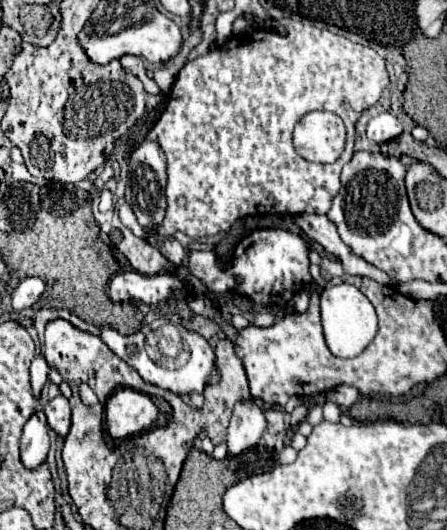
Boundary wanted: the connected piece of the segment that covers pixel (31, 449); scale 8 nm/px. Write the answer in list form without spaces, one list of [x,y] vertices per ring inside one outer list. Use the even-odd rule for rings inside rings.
[[[36,414],[26,422],[20,440],[20,458],[26,470],[36,470],[46,462],[48,456],[48,432]]]

